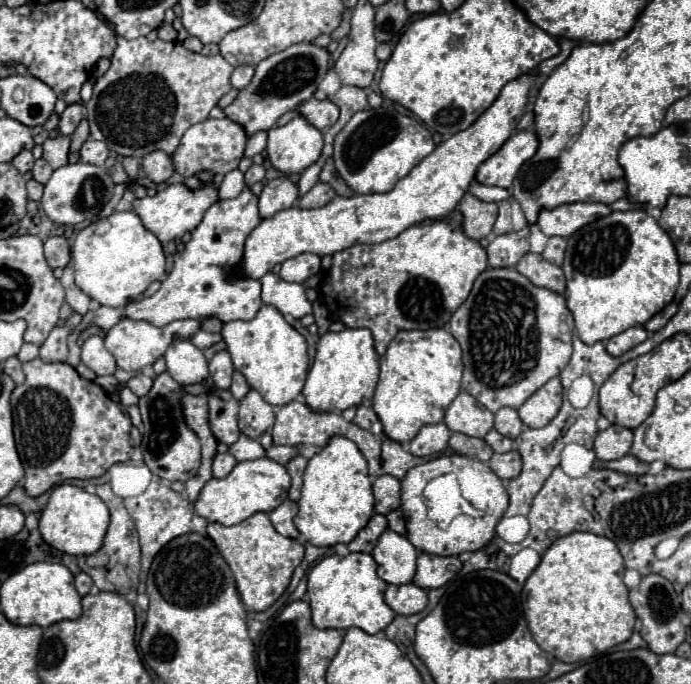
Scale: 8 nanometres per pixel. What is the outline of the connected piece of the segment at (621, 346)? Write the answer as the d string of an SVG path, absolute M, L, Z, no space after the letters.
M631 327L631 329L627 329L627 331L623 331L623 333L615 335L615 337L611 337L611 339L605 343L605 349L607 349L607 353L611 353L613 357L619 357L619 355L623 355L625 351L633 349L635 345L643 343L643 341L647 339L647 335L649 335L649 333L647 333L645 327Z

